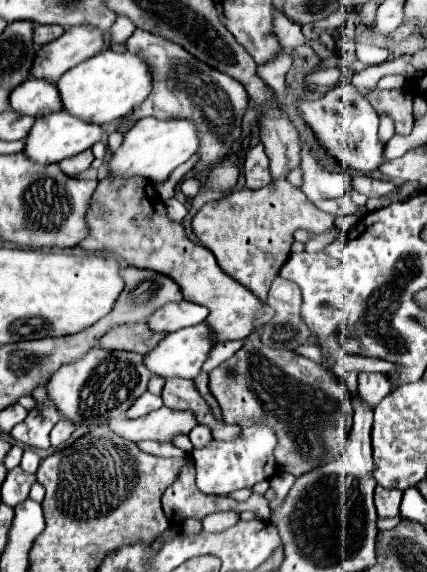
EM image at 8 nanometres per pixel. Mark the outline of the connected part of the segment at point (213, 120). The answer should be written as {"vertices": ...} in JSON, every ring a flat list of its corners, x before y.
{"vertices":[[137,28,133,36,127,40,125,48,149,66,153,90,141,104,135,106,131,116,125,116,117,124,117,132,127,132,131,122,137,122,147,116,155,116,161,120,171,120,171,118,191,120,197,126,197,134,199,134,199,150,197,150,199,160,193,170,203,172,209,166,223,160,227,152,235,146,235,142,241,138,241,124,249,102,245,88,231,76,203,64,179,44,173,44,145,30]]}

